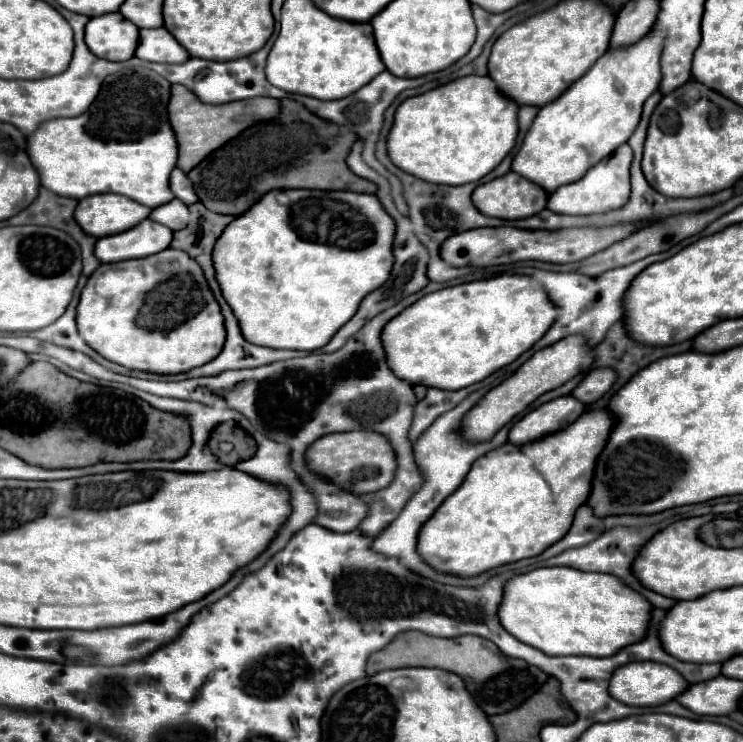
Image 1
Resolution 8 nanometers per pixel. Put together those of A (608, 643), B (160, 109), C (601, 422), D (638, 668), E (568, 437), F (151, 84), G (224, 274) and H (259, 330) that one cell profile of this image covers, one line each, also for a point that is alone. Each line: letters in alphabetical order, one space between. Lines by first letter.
A
B F
C E
D
G H

